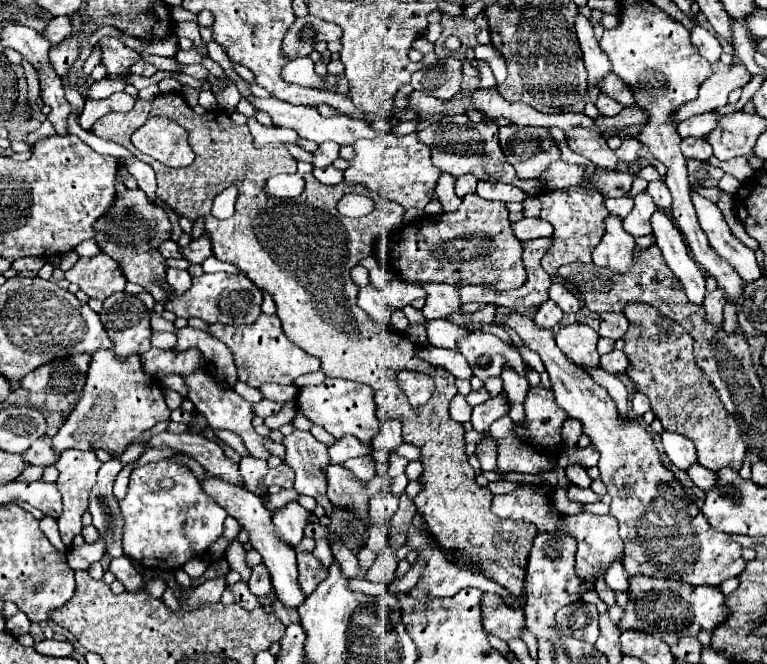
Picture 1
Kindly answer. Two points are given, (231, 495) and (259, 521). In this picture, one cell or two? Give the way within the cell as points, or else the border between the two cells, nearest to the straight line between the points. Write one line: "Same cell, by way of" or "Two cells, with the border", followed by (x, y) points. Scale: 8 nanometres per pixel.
Same cell, by way of (255, 518)

